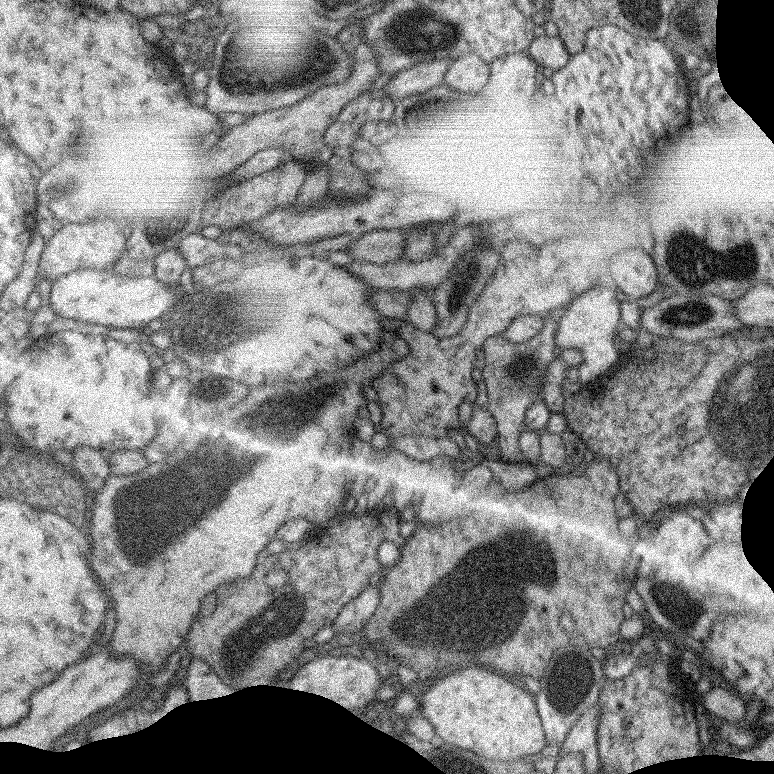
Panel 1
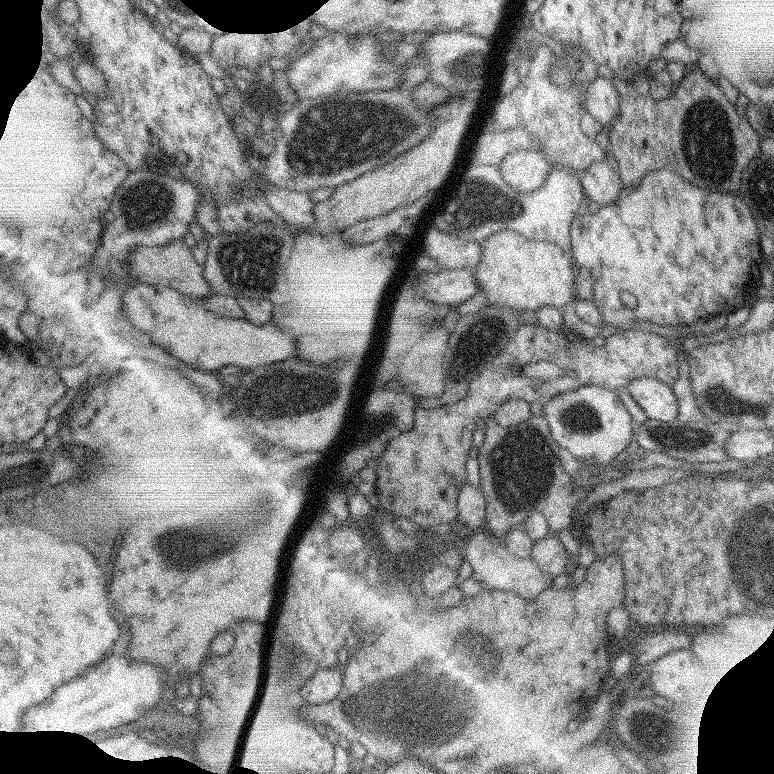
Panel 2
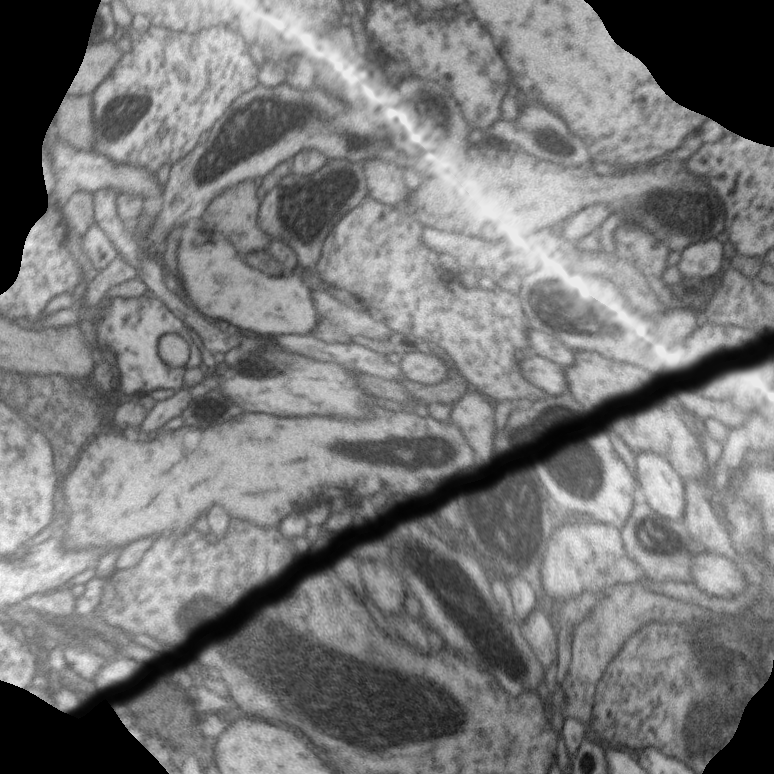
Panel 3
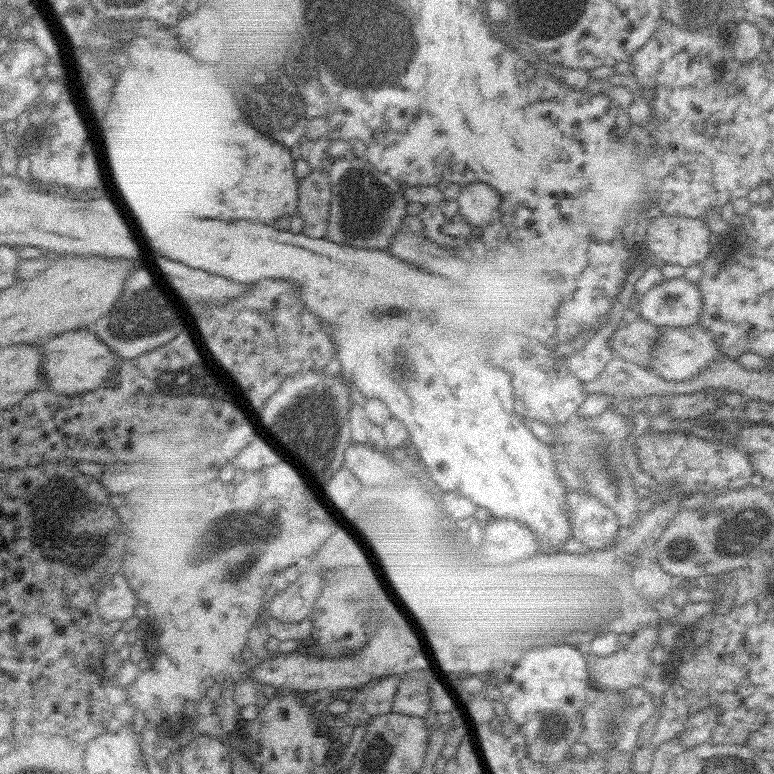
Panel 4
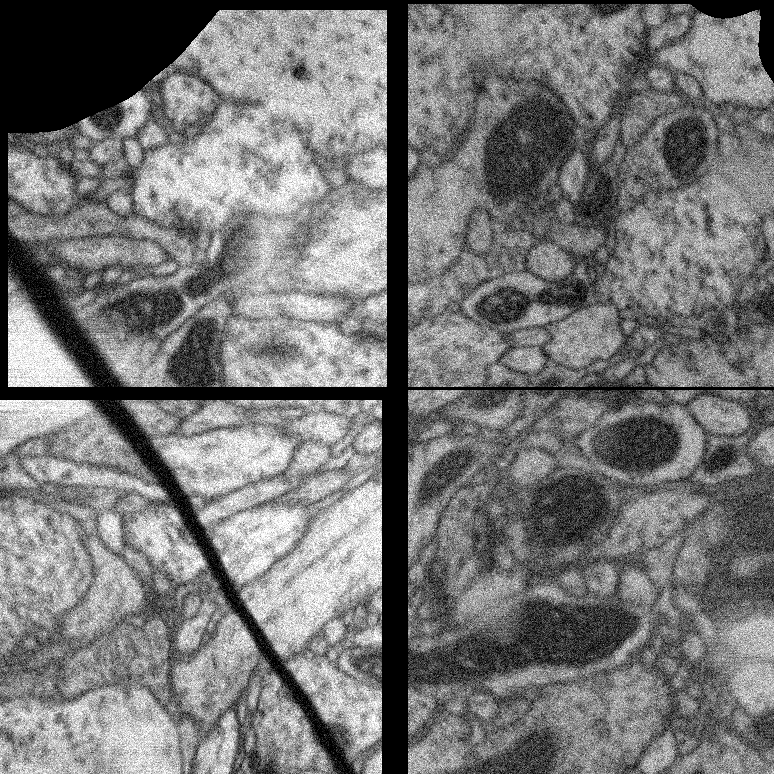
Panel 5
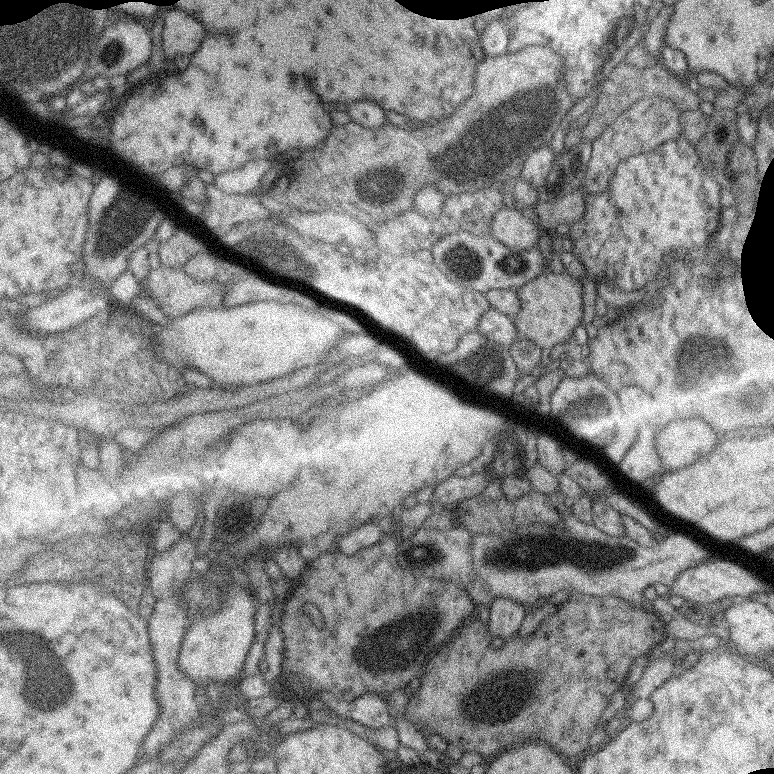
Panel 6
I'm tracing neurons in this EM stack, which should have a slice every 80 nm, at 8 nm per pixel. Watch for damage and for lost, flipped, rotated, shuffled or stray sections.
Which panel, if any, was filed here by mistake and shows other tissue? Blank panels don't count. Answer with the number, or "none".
4

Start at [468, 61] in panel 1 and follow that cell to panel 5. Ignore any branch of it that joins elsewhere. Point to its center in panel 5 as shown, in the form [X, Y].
[548, 262]

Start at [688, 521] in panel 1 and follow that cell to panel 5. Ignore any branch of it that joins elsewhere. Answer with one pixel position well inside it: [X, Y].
[757, 688]

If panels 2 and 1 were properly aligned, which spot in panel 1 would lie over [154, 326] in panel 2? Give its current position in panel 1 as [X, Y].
[93, 306]

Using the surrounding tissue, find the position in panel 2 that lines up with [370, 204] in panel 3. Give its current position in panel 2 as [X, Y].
[309, 230]

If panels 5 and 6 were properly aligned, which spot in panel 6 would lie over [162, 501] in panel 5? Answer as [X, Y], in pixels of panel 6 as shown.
[143, 419]

